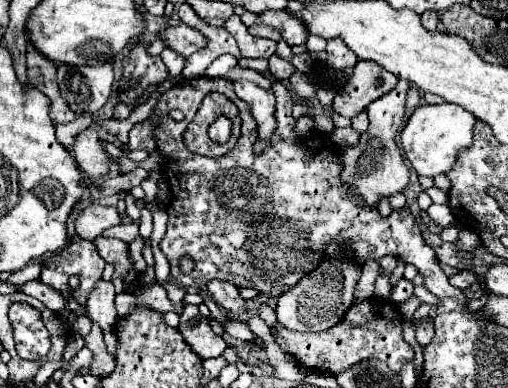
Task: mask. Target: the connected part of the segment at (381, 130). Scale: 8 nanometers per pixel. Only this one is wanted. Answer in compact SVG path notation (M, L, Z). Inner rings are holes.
M399 80L391 94L371 102L367 106L369 114L369 130L359 138L357 146L343 150L343 172L341 180L353 186L353 192L361 196L369 206L377 206L381 196L391 196L401 192L409 184L409 168L403 162L403 156L397 146L397 134L401 126L405 126L405 94L409 90L407 80Z

